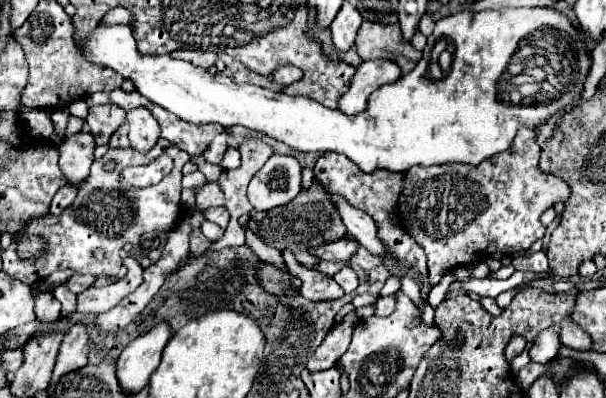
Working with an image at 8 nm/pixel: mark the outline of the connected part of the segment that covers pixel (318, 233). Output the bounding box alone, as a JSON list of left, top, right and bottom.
[248,178,346,268]

